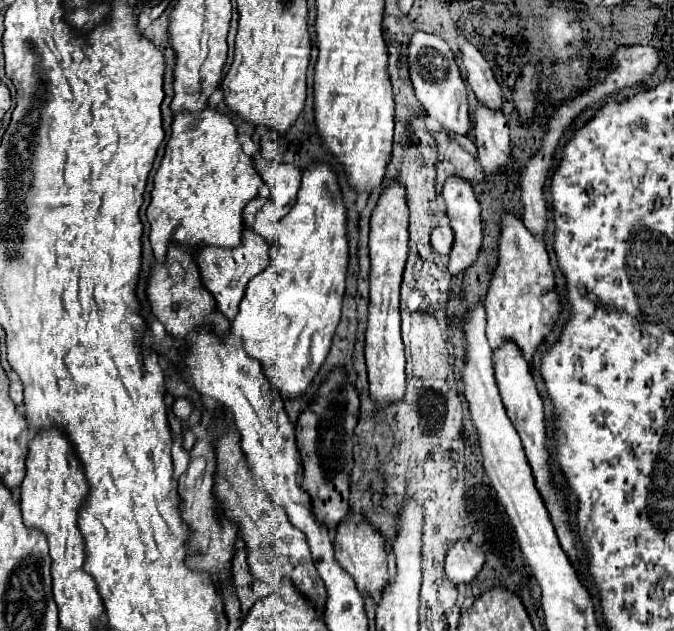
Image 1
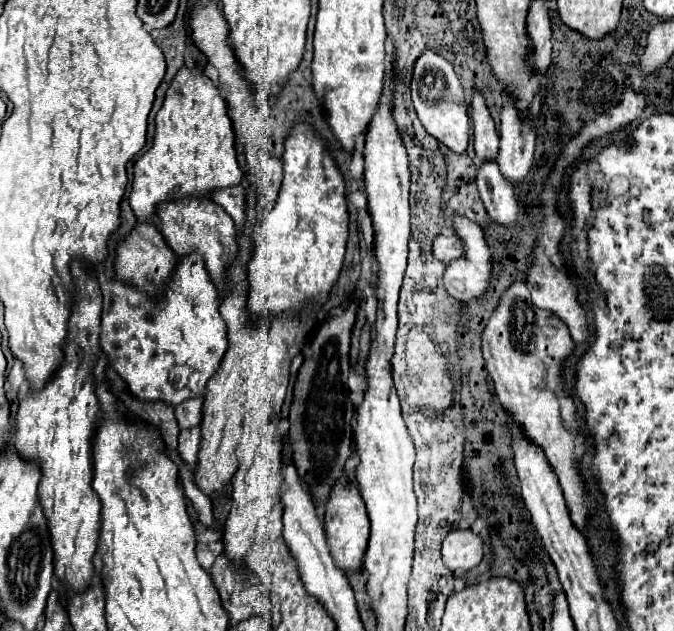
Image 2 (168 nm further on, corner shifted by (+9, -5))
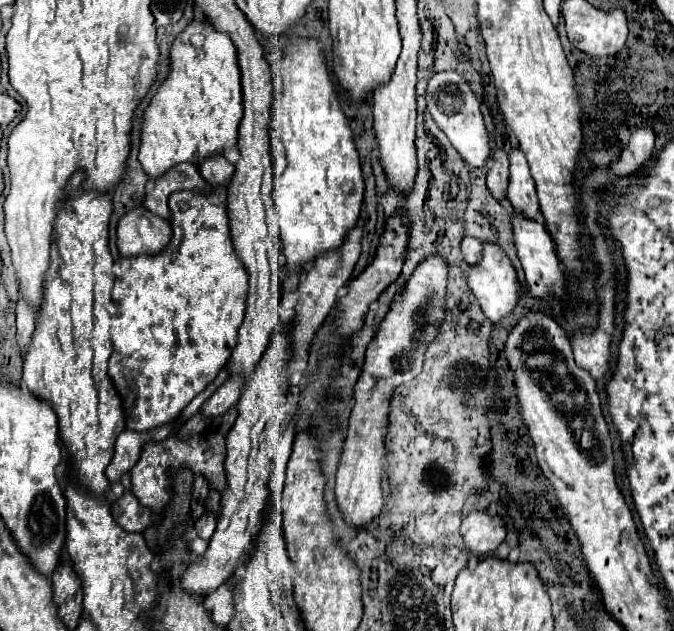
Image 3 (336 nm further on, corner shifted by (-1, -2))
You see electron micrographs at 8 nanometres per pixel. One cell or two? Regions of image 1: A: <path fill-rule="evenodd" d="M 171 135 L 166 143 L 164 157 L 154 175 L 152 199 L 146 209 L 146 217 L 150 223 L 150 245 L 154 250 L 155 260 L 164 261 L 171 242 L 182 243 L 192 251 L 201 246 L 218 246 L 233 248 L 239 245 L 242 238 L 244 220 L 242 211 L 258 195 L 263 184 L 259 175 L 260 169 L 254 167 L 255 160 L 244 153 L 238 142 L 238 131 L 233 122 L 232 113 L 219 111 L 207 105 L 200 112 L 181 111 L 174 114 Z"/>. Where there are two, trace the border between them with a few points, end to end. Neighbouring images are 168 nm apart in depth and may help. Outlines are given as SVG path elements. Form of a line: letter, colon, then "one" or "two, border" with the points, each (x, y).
A: one

